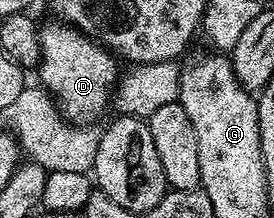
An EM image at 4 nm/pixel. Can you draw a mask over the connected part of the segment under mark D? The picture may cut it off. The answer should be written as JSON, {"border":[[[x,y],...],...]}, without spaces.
{"border":[[[62,20],[50,21],[39,26],[38,81],[68,119],[86,123],[86,118],[97,117],[112,99],[121,78],[120,63],[106,46],[100,46],[75,26],[68,26]]]}

